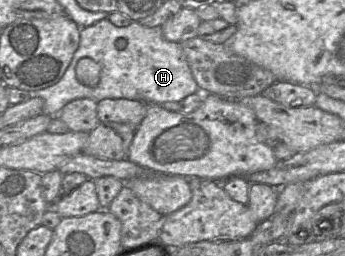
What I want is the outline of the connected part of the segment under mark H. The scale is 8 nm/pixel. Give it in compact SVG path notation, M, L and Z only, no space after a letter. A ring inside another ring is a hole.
M107 18L81 28L79 47L63 77L56 84L34 92L32 96L43 99L42 114L57 117L61 109L75 99L89 98L99 102L124 98L161 105L164 102L181 102L197 92L201 91L180 42L167 40L161 26L146 27L139 21L132 21L128 26L118 27ZM119 38L125 38L128 42L123 50L116 46ZM83 57L92 58L101 67L101 78L95 87L86 86L77 79L76 65Z

